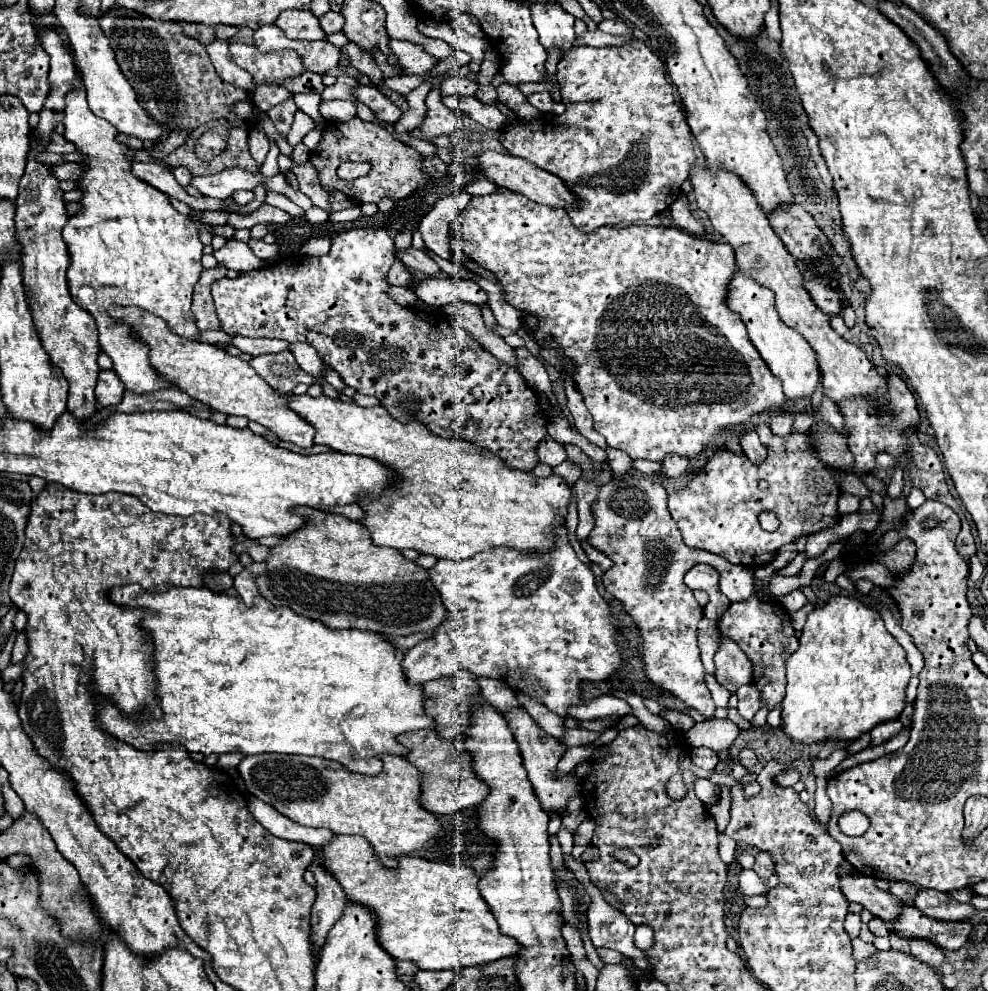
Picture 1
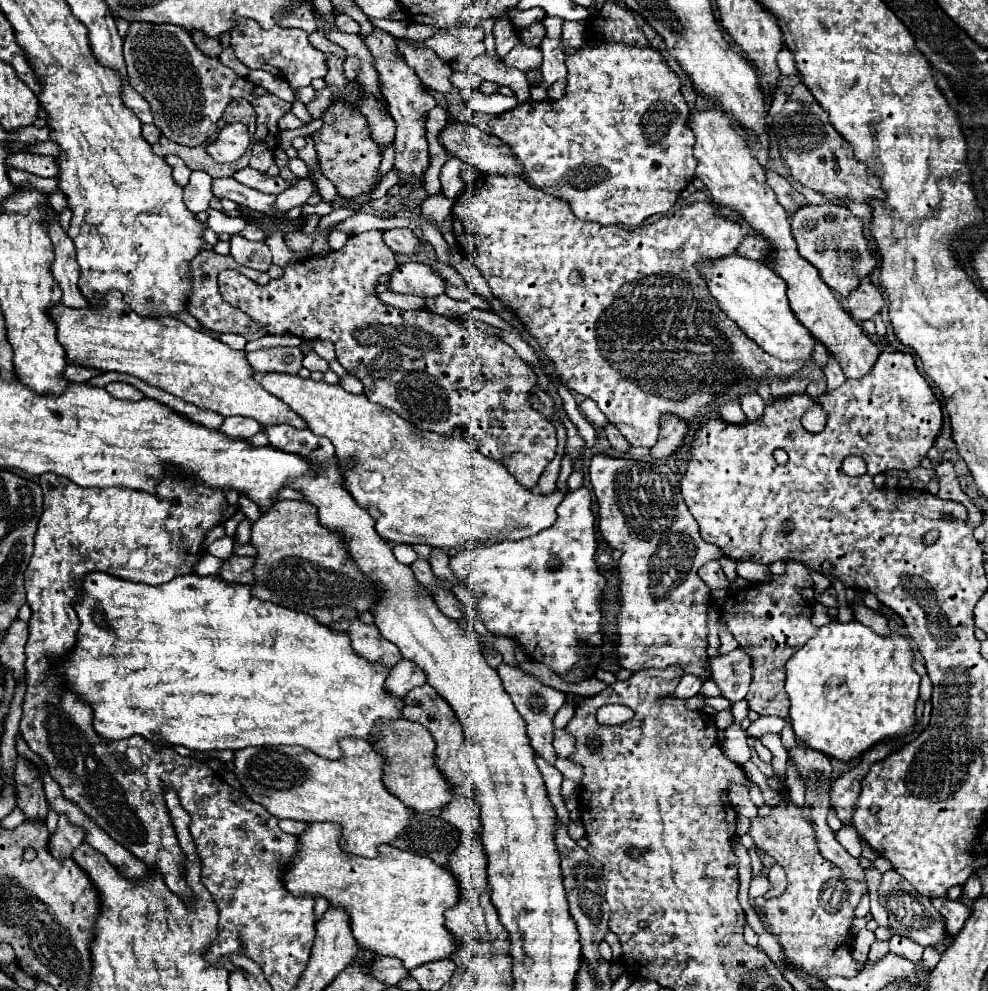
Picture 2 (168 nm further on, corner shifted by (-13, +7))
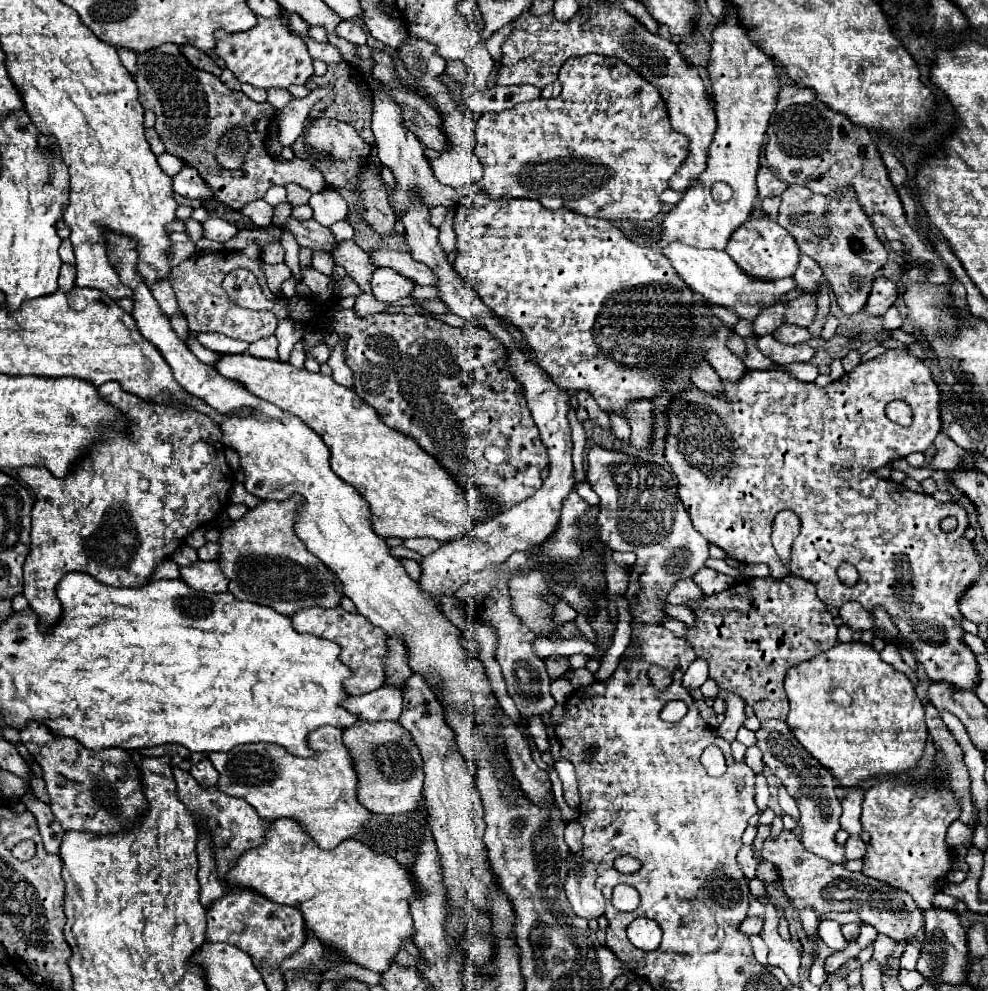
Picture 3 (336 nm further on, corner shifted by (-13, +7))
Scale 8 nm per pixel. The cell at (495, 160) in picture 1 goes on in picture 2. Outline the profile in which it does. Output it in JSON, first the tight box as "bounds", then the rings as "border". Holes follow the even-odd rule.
{"bounds":[439,121,523,175],"border":[[[459,121],[449,123],[439,133],[439,141],[451,155],[487,175],[523,175],[523,167],[515,161],[511,149],[507,149],[499,137],[483,133],[473,125]]]}

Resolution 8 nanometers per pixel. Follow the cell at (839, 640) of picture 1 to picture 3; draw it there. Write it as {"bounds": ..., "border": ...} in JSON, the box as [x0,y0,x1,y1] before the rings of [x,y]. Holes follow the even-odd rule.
{"bounds":[785,641,927,787],"border":[[[859,641],[837,643],[827,653],[819,653],[807,663],[787,671],[785,693],[789,699],[787,725],[795,739],[817,759],[841,787],[857,787],[863,779],[877,775],[901,775],[915,769],[923,757],[927,727],[923,721],[923,703],[915,695],[915,687],[907,675],[883,663],[871,645]]]}

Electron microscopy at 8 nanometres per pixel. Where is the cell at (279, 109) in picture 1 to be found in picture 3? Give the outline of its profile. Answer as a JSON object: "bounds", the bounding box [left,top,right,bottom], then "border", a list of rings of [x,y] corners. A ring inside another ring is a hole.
{"bounds":[215,17,313,88],"border":[[[257,17],[255,29],[241,33],[223,33],[221,41],[215,41],[215,53],[225,61],[227,69],[241,83],[249,83],[253,87],[288,88],[290,85],[304,85],[313,75],[311,57],[307,53],[305,43],[293,35],[283,21],[267,21],[265,17]]]}

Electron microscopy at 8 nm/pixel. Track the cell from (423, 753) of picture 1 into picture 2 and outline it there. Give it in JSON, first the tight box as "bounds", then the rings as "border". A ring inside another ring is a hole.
{"bounds":[373,719,455,811],"border":[[[381,719],[377,721],[373,733],[377,735],[375,749],[387,757],[383,781],[387,783],[387,789],[407,807],[415,811],[443,809],[451,797],[455,797],[455,785],[451,785],[447,777],[443,777],[443,771],[435,765],[435,739],[427,733],[427,727],[407,719]]]}

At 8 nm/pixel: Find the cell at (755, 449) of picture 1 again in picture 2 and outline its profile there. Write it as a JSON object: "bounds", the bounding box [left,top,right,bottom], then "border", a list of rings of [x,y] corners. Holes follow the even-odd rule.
{"bounds":[741,393,765,423],"border":[[[749,393],[749,395],[745,395],[741,399],[741,409],[747,415],[747,419],[753,423],[753,421],[759,421],[763,417],[765,403],[763,403],[763,399],[757,393]]]}

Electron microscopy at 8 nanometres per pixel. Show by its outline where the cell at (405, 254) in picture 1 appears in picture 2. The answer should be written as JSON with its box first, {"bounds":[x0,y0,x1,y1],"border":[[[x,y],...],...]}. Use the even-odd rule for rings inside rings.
{"bounds":[383,229,421,255],"border":[[[389,229],[383,233],[383,239],[399,255],[415,255],[421,249],[421,241],[411,229]]]}

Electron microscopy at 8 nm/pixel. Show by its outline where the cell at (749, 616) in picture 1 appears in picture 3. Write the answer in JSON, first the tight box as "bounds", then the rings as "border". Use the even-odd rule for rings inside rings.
{"bounds":[683,577,837,719],"border":[[[771,577],[765,579],[749,579],[743,583],[735,583],[731,589],[725,589],[715,595],[705,595],[699,601],[683,603],[695,613],[695,625],[687,627],[687,641],[693,645],[697,657],[707,657],[709,679],[717,683],[721,691],[739,695],[749,707],[753,707],[757,719],[787,719],[787,695],[783,691],[783,679],[791,665],[799,665],[809,661],[811,657],[831,649],[837,643],[837,627],[833,623],[831,613],[819,601],[815,593],[815,585],[799,577],[785,577],[783,581],[775,581]]]}

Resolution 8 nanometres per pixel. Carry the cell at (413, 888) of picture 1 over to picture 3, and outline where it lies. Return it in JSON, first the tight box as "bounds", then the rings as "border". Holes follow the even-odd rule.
{"bounds":[223,819,417,973],"border":[[[291,819],[271,821],[263,837],[263,843],[237,857],[223,879],[229,887],[247,887],[273,903],[297,907],[305,919],[307,933],[313,933],[325,949],[337,951],[339,955],[343,955],[347,963],[361,965],[375,973],[387,971],[389,963],[395,959],[401,947],[401,941],[405,937],[413,937],[409,899],[411,895],[415,895],[417,889],[415,881],[411,879],[411,873],[403,865],[399,865],[395,859],[387,855],[373,853],[355,839],[341,841],[335,849],[323,851]]]}

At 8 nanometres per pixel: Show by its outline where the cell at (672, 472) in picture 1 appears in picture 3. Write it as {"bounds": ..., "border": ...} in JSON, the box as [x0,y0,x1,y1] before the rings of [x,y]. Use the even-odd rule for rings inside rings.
{"bounds":[623,399,653,449],"border":[[[647,399],[631,401],[623,409],[625,421],[631,427],[631,443],[637,449],[649,449],[651,447],[651,427],[653,427],[653,403]]]}

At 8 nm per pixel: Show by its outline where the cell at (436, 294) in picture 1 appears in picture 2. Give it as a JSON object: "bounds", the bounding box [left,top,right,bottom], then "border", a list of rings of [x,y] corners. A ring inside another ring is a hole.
{"bounds":[391,263,447,297],"border":[[[405,263],[391,273],[391,291],[411,293],[419,297],[439,297],[445,293],[447,281],[425,263]]]}

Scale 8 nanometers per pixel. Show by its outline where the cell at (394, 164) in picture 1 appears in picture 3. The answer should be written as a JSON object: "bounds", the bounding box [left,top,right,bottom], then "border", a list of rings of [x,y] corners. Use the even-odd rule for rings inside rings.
{"bounds":[291,119,369,187],"border":[[[315,119],[315,121],[311,121],[311,125],[307,127],[307,131],[303,135],[299,135],[299,139],[291,145],[291,149],[293,149],[295,157],[309,159],[323,173],[323,177],[325,177],[325,181],[327,181],[329,187],[333,187],[333,185],[335,187],[347,187],[347,185],[351,185],[355,181],[357,173],[361,171],[363,161],[365,161],[365,157],[369,153],[367,151],[369,145],[357,135],[357,131],[351,125],[345,125],[343,121],[335,121],[335,119]],[[303,145],[311,145],[317,151],[327,151],[329,159],[325,159],[325,161],[317,159],[315,161],[307,153],[303,153]]]}

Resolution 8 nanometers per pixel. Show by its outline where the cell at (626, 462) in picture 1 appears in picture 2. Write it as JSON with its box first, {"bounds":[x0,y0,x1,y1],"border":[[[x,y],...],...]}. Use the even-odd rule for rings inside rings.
{"bounds":[605,425,631,453],"border":[[[609,425],[609,427],[605,427],[605,433],[607,433],[607,439],[609,439],[609,443],[611,443],[611,447],[613,449],[617,449],[617,451],[621,451],[621,453],[625,453],[631,445],[629,445],[629,441],[617,431],[617,427],[615,425]]]}

